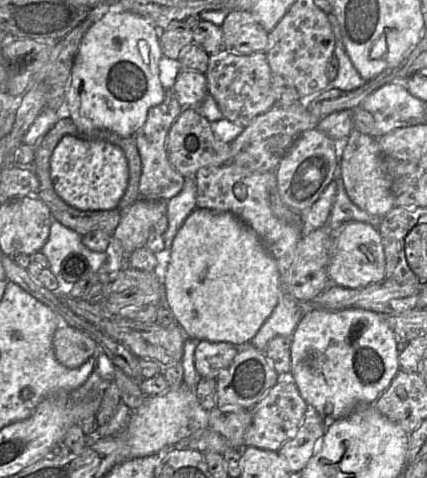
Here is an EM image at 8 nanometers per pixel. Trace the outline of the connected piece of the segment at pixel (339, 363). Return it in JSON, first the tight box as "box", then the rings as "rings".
{"box":[290,308,400,425],"rings":[[[355,308],[343,310],[315,309],[303,314],[293,334],[291,335],[290,377],[296,385],[301,397],[305,400],[309,407],[313,407],[316,410],[326,425],[350,415],[360,406],[373,405],[379,395],[381,395],[390,385],[399,370],[400,366],[399,353],[397,350],[397,337],[392,328],[384,320],[384,314]]]}

